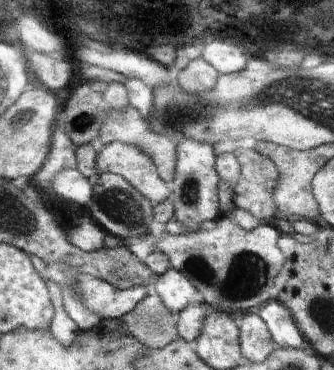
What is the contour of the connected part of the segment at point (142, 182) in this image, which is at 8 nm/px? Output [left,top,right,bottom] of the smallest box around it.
[96,142,170,203]

